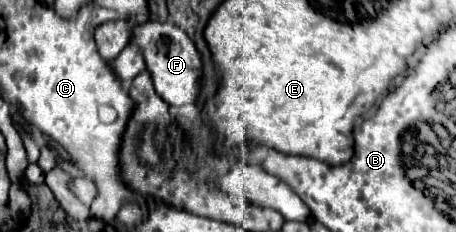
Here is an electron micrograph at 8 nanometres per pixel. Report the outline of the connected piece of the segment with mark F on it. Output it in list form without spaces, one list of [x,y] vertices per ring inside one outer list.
[[[146,22],[134,30],[134,42],[142,48],[146,68],[152,74],[154,88],[162,100],[172,106],[196,104],[202,80],[202,56],[190,36],[172,22]]]

